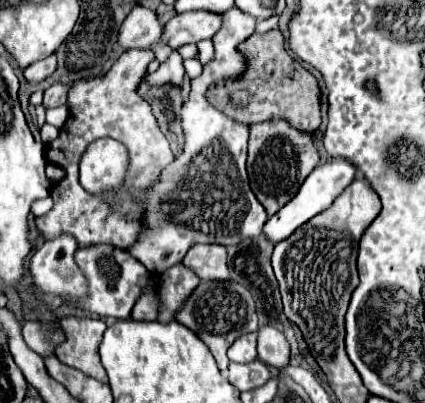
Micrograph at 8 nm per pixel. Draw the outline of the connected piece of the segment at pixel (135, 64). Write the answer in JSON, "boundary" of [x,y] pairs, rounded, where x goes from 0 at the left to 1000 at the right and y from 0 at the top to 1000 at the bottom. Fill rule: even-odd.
{"boundary":[[[294,124],[261,174],[242,189],[195,194],[176,203],[162,223],[162,293],[120,357],[111,357],[106,387],[120,407],[144,412],[158,432],[120,467],[125,521],[87,541],[87,566],[101,576],[106,596],[129,591],[148,576],[172,581],[186,610],[209,605],[261,605],[275,615],[304,615],[341,576],[336,531],[346,511],[346,471],[374,447],[379,422],[412,397],[393,342],[369,313],[346,248],[322,233],[322,218],[360,149],[355,124]],[[256,337],[299,362],[304,412],[285,467],[261,486],[224,486],[191,467],[186,457],[186,392],[200,367],[228,347]]]}

